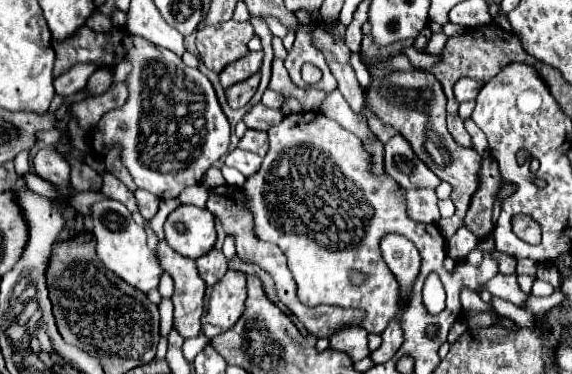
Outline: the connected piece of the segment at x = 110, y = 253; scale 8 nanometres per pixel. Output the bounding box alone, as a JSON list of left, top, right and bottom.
[91,199,163,293]

